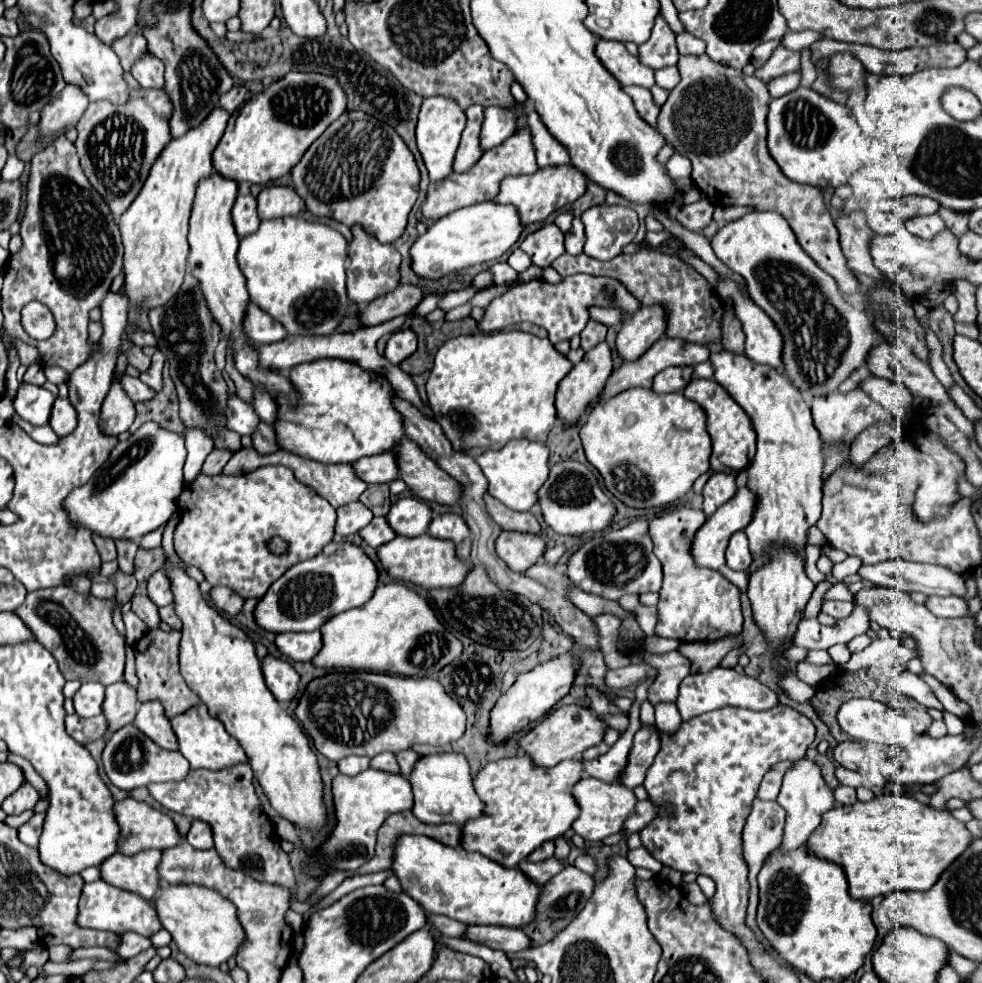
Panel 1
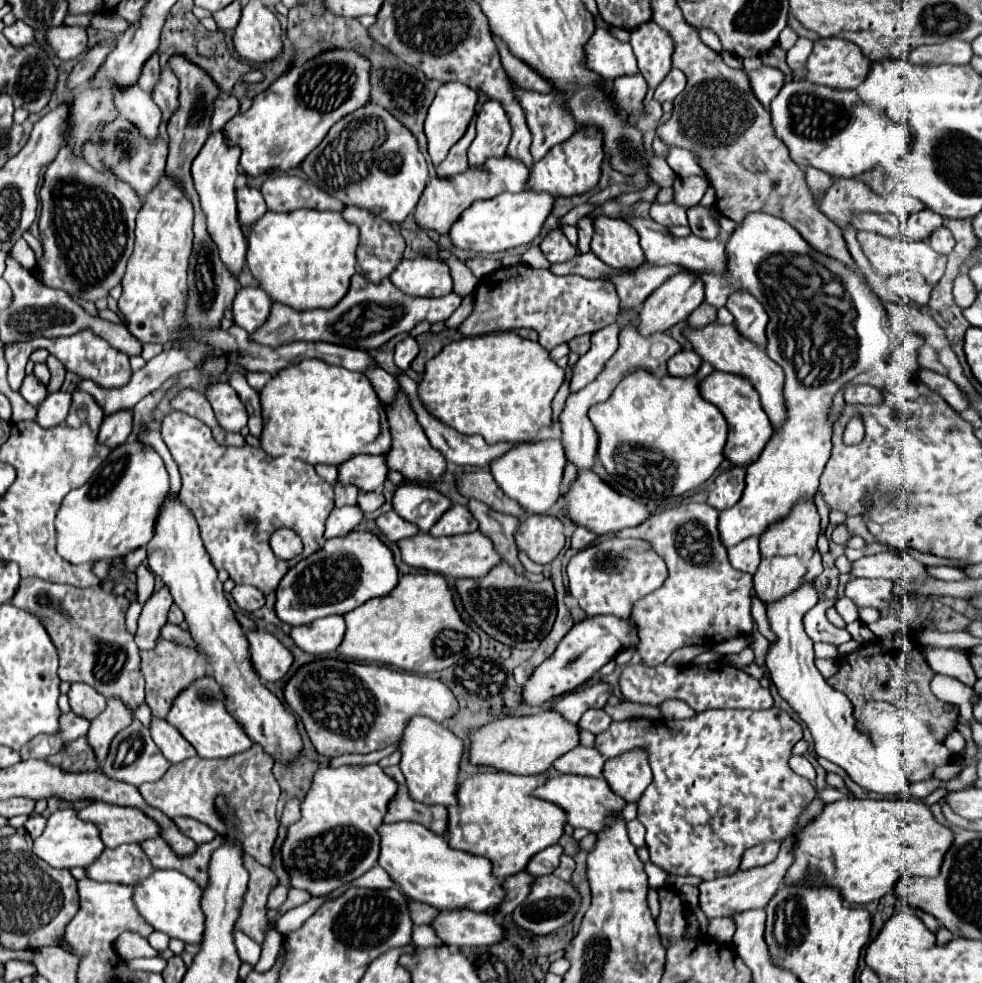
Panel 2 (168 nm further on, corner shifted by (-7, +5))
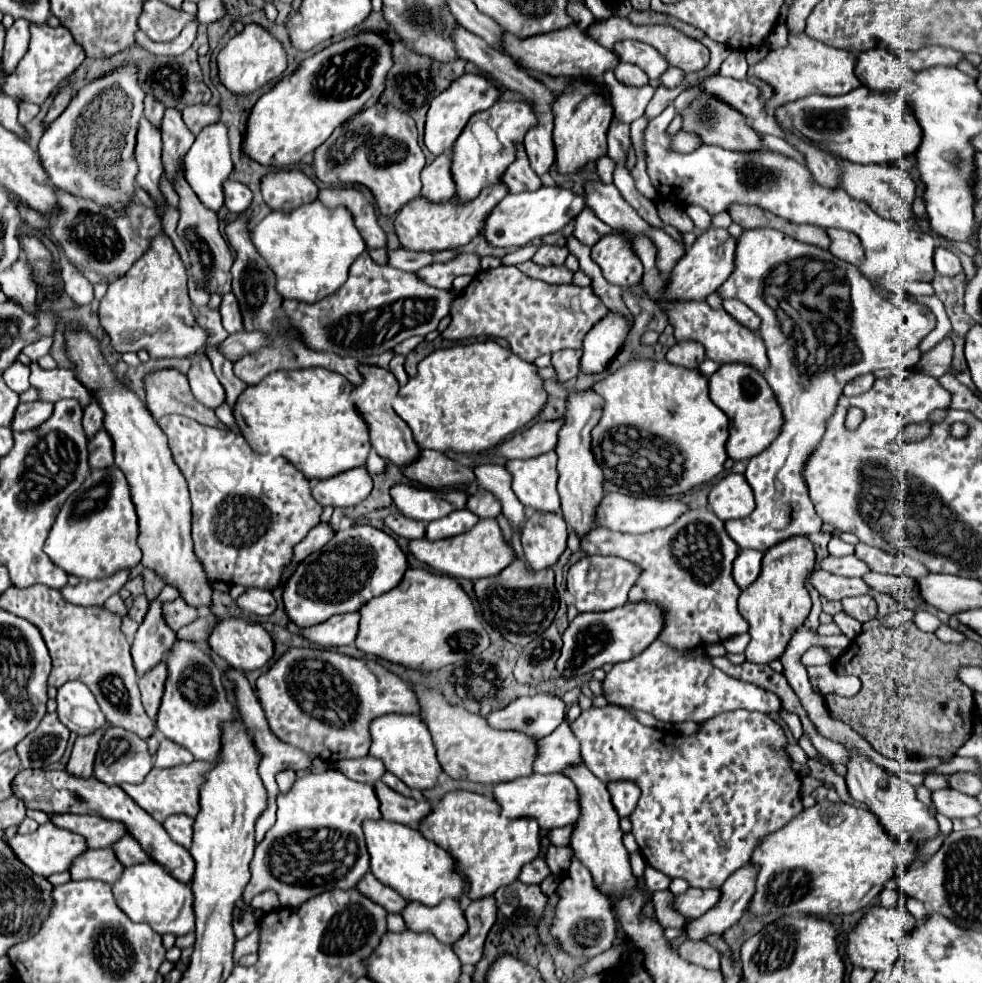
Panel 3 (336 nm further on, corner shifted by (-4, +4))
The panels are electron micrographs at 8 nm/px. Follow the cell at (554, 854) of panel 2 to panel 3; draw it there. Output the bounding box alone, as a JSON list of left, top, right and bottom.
[518,856,550,884]

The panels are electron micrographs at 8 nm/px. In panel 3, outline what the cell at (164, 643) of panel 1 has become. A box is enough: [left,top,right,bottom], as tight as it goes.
[138,660,166,720]

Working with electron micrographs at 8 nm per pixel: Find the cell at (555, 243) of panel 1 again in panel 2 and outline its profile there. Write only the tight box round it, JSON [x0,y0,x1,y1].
[539,227,575,263]

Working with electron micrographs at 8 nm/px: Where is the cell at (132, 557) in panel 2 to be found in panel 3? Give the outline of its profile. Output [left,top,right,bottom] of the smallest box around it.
[60,570,130,606]

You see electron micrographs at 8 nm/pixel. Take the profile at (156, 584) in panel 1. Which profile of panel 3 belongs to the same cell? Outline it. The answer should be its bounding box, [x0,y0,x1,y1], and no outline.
[132,586,180,678]

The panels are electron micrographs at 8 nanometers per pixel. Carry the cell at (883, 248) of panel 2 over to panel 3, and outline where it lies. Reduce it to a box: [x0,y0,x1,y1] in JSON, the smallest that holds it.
[826,228,864,266]

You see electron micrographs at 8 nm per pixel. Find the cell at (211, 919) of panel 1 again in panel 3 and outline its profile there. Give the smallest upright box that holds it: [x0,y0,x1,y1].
[112,860,194,936]

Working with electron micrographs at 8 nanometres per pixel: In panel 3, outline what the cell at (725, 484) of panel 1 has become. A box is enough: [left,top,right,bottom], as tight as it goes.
[708,474,756,522]

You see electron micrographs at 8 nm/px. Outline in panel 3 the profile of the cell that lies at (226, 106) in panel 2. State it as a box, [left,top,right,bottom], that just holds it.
[182,104,220,134]

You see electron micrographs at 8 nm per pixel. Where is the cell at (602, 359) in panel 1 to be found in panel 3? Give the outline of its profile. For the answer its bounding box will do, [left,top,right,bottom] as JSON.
[580,312,632,374]

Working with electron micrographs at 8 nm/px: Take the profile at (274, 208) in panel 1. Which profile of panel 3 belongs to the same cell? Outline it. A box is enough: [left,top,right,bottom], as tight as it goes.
[262,170,318,210]

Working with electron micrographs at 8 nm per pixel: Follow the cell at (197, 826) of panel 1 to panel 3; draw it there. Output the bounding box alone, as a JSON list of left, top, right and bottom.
[162,814,194,848]

